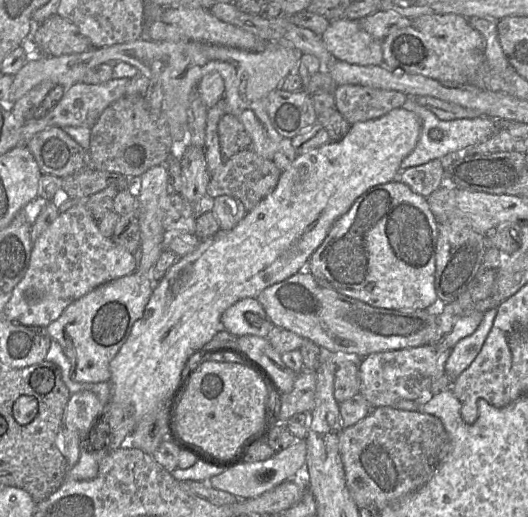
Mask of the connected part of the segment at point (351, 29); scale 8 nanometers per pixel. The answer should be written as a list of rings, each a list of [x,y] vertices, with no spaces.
[[[344,17],[330,21],[329,27],[321,35],[328,51],[337,59],[356,65],[383,65],[382,42],[369,34],[358,23]]]

